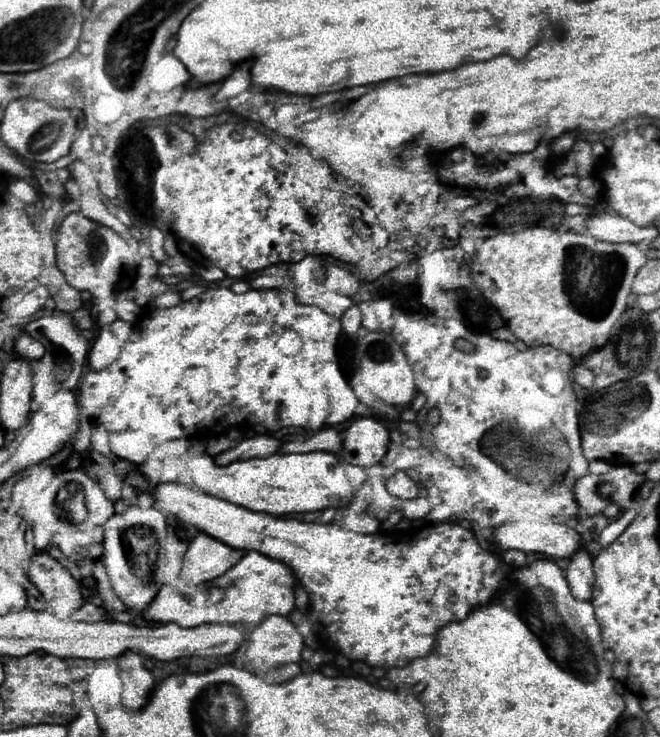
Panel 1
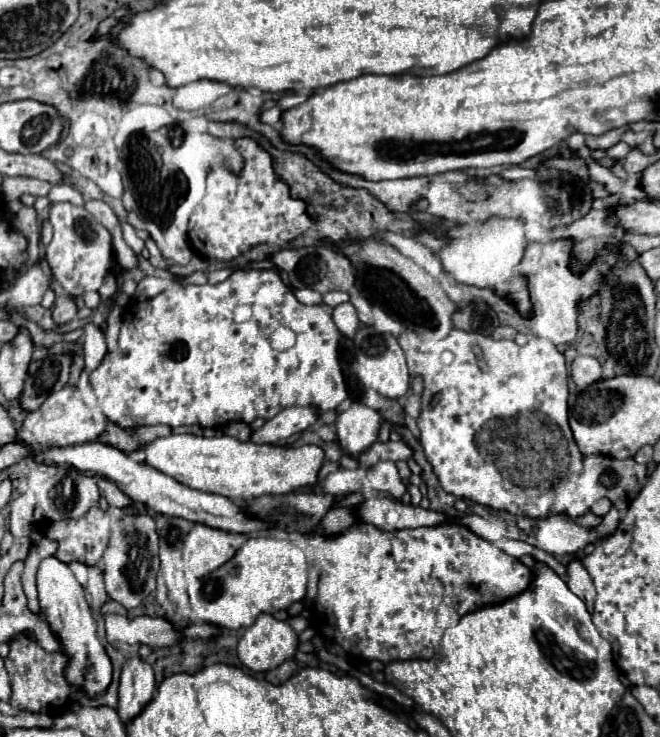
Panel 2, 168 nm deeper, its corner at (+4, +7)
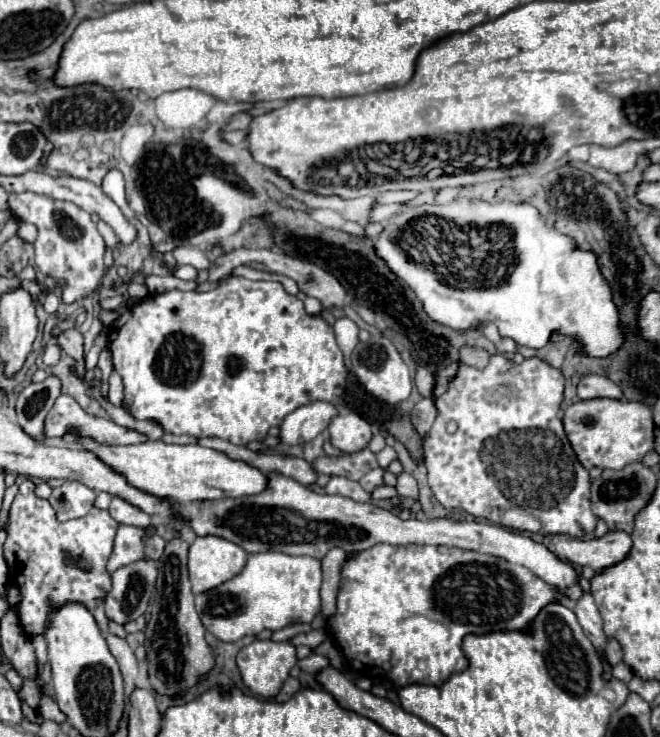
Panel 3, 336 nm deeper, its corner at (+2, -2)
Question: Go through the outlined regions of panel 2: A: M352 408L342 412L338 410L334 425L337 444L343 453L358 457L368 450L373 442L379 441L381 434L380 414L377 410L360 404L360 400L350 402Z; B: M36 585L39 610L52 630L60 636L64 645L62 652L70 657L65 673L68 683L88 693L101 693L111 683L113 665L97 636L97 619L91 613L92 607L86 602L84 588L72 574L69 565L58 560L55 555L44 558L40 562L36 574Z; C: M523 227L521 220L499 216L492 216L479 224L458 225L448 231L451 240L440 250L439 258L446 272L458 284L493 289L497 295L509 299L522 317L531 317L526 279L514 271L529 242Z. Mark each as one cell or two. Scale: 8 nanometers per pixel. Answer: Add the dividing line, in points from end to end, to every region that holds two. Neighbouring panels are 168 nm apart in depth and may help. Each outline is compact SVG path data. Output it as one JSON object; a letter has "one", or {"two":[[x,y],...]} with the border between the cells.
{"A":"one","B":"one","C":"one"}

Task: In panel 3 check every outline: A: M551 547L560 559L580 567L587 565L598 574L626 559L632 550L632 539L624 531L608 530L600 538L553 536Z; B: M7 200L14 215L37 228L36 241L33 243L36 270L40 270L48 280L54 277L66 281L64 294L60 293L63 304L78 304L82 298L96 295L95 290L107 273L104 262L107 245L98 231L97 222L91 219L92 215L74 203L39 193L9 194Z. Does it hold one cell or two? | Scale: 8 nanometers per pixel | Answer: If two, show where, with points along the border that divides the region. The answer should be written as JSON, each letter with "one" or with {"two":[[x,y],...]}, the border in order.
{"A":"one","B":"one"}

